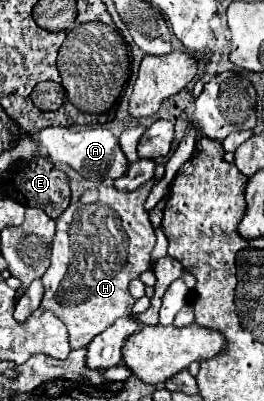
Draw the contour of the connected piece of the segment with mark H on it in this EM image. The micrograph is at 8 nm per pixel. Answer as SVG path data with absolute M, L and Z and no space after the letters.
M102 182L90 190L86 190L76 204L70 204L56 220L56 234L52 242L52 262L46 274L42 276L44 282L44 310L54 310L54 314L68 326L70 346L72 348L86 348L94 336L104 332L108 326L114 324L116 318L132 314L134 298L128 292L130 280L138 278L142 272L152 268L152 248L156 244L154 228L144 212L144 202L152 190L154 182L146 182L134 192L116 190L110 182Z

